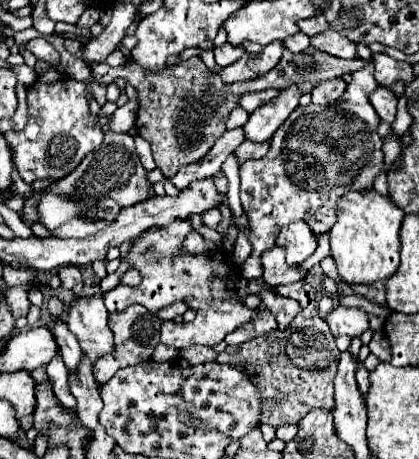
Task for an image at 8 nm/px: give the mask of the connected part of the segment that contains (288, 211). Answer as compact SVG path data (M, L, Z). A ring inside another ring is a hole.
M374 66L360 68L358 72L354 72L352 80L354 82L348 84L342 100L338 100L338 104L334 106L314 106L314 104L308 104L306 108L298 106L282 124L282 128L278 128L278 132L272 136L268 154L258 160L248 160L240 166L240 198L244 212L250 218L250 230L252 230L250 234L252 254L242 264L244 278L262 276L260 256L266 248L270 248L276 242L276 236L284 226L302 220L314 228L316 236L328 232L330 226L334 226L336 222L338 200L350 190L356 192L372 190L376 176L384 172L382 138L378 136L380 120L368 98L378 88L378 82L374 80Z

